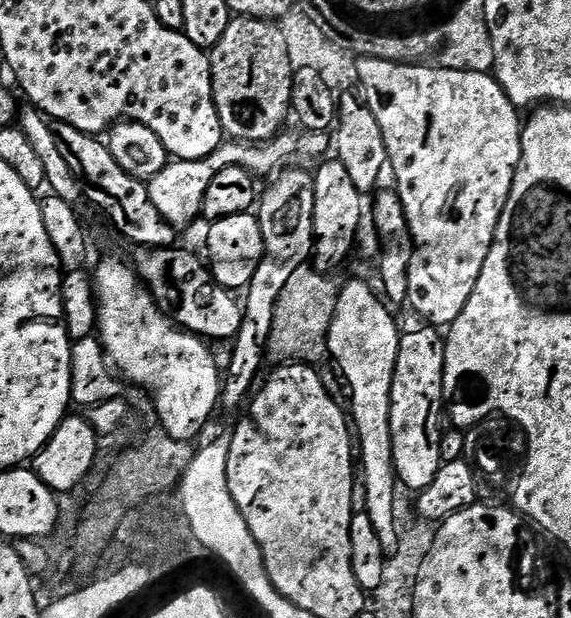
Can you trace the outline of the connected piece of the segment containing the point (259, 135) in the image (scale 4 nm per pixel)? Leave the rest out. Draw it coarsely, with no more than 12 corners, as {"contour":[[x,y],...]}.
{"contour":[[234,16],[209,51],[230,140],[264,143],[292,112],[282,26]]}

